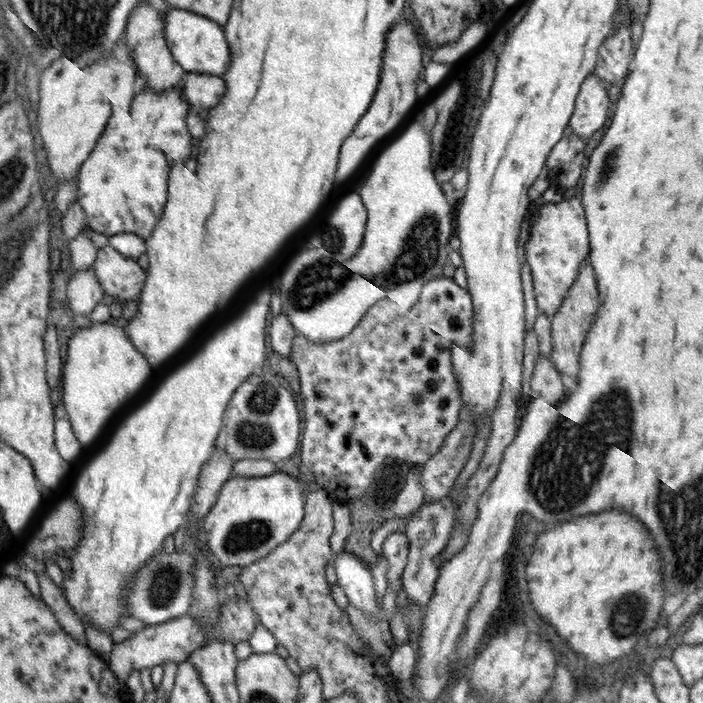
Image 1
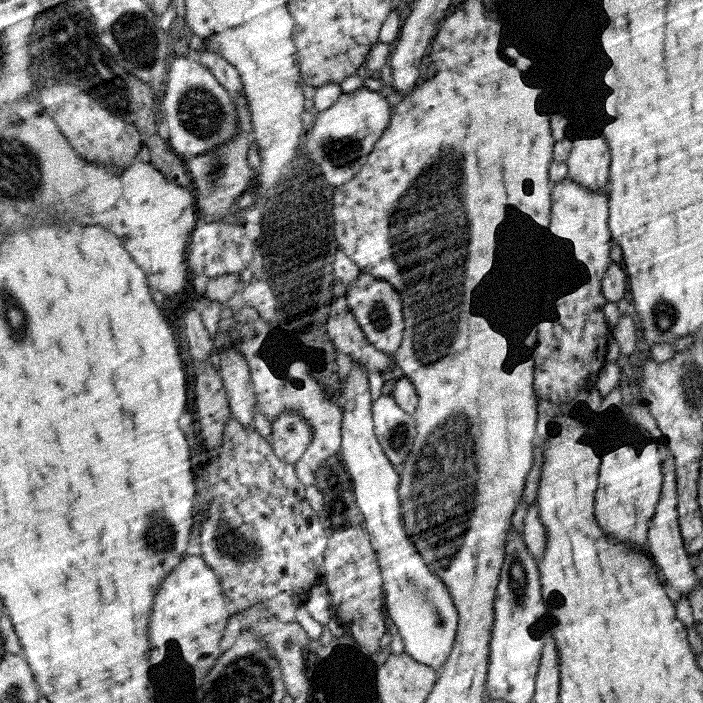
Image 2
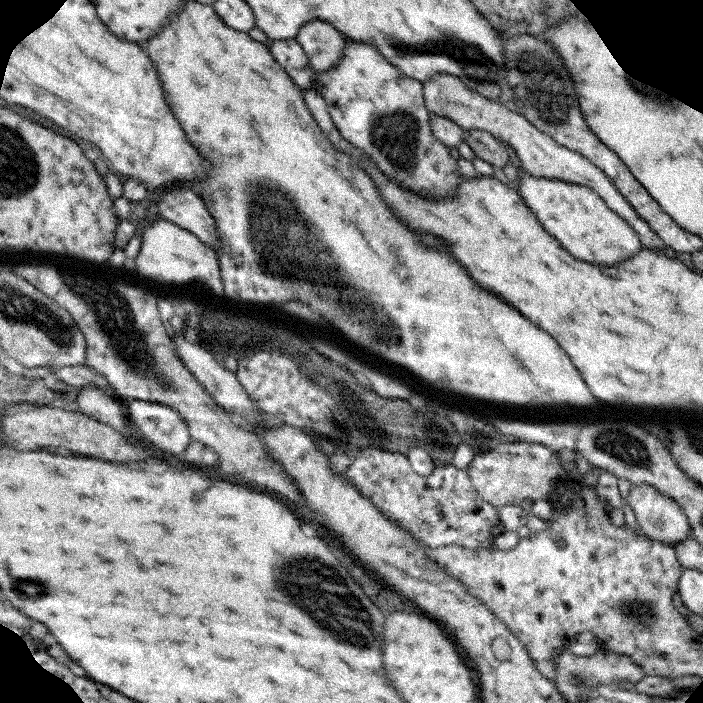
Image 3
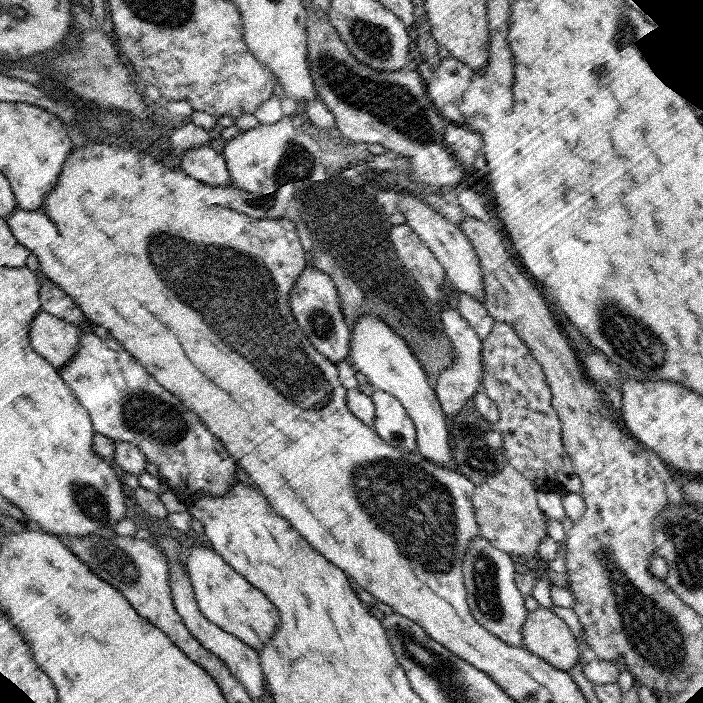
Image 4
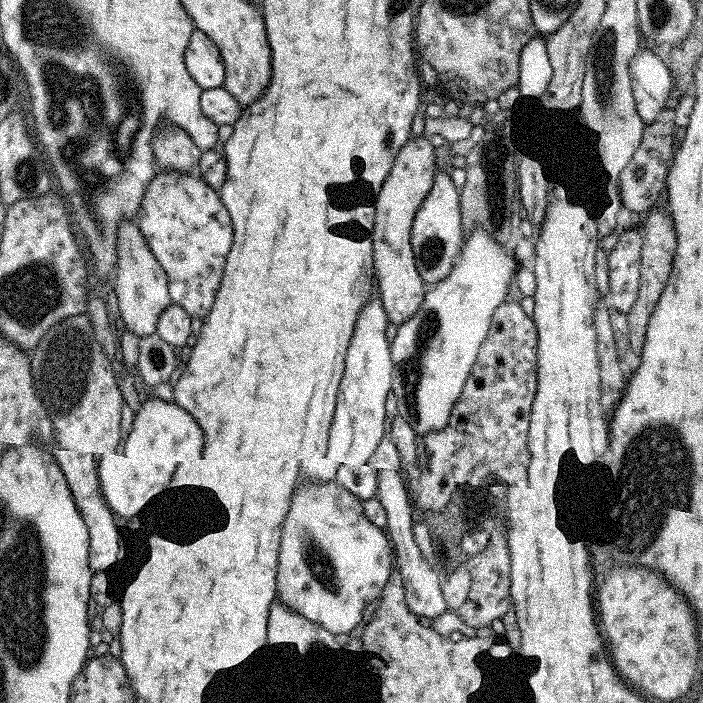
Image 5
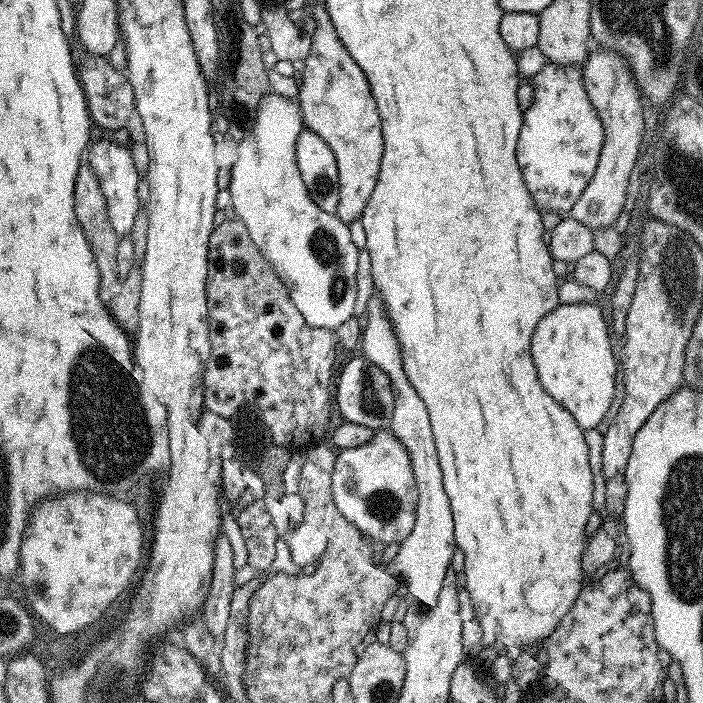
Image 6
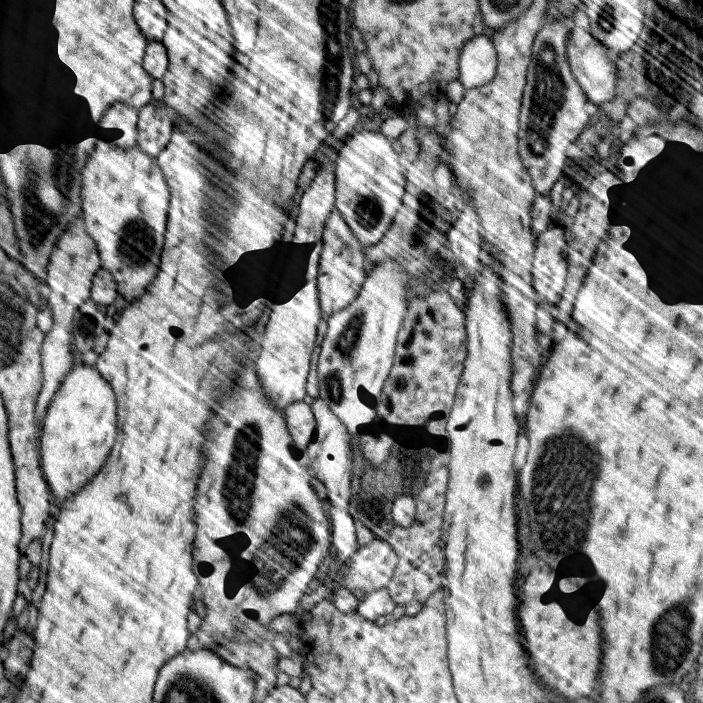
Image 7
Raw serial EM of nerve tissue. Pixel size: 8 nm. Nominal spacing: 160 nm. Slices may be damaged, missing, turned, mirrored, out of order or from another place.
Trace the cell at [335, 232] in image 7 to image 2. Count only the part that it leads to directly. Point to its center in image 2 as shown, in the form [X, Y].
[377, 305]

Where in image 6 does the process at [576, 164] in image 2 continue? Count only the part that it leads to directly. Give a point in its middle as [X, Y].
[563, 27]

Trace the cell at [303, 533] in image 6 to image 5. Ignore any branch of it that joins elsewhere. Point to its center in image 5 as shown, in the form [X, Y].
[420, 591]

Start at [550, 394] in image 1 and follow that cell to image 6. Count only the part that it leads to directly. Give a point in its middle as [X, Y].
[127, 308]

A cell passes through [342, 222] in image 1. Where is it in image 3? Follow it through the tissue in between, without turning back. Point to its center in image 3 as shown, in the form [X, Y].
[179, 275]

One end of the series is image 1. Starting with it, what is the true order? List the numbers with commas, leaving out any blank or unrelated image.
1, 6, 5, 7, 3, 4, 2

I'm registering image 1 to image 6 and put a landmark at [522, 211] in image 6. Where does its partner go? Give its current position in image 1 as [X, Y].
[164, 258]

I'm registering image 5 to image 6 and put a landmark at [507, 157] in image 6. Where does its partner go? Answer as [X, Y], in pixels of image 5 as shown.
[239, 236]

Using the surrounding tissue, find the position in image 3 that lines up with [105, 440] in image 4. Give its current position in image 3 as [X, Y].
[435, 107]

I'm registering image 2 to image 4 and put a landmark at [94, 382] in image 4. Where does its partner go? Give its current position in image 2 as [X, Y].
[589, 202]

